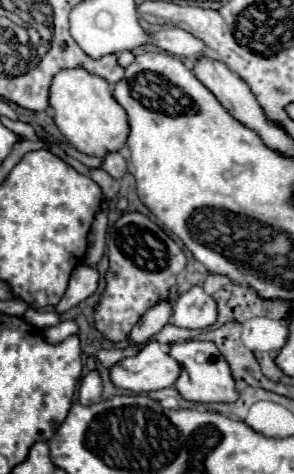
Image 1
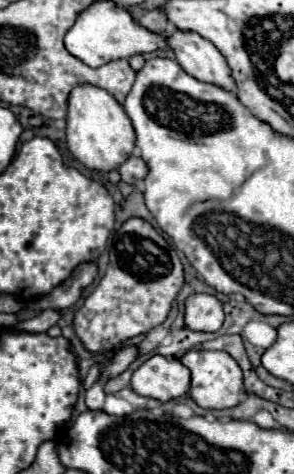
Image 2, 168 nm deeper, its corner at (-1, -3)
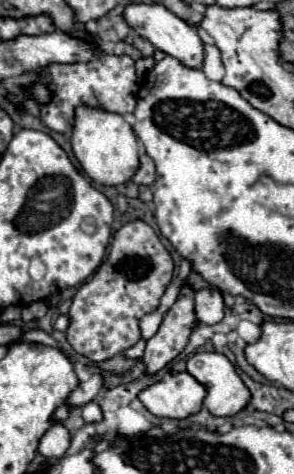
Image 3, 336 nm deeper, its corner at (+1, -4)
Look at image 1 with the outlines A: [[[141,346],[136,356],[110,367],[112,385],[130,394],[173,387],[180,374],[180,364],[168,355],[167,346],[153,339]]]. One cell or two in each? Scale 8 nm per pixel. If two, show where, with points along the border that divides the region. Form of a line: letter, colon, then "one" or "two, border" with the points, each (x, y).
A: one

